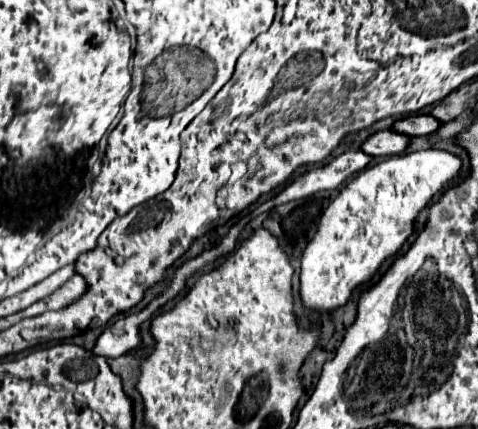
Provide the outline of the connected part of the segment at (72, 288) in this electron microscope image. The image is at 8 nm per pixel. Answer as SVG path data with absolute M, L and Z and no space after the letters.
M74 275L68 283L64 283L60 289L56 289L50 297L42 299L42 311L60 311L74 301L78 301L88 289L88 281L82 275Z

